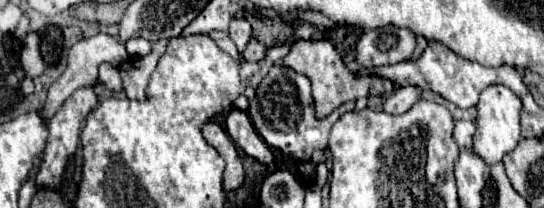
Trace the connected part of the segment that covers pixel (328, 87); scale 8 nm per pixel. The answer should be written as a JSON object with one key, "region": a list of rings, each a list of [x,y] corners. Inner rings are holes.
{"region":[[[295,39],[293,45],[291,45],[291,51],[283,59],[283,63],[309,77],[309,81],[313,85],[313,99],[315,99],[315,109],[317,109],[319,119],[327,117],[335,107],[339,107],[345,101],[353,101],[355,97],[385,95],[385,93],[393,93],[393,89],[395,89],[395,85],[389,79],[383,79],[383,77],[377,77],[377,75],[359,77],[353,71],[349,71],[347,65],[341,59],[341,53],[327,39],[321,39],[321,41]]]}

